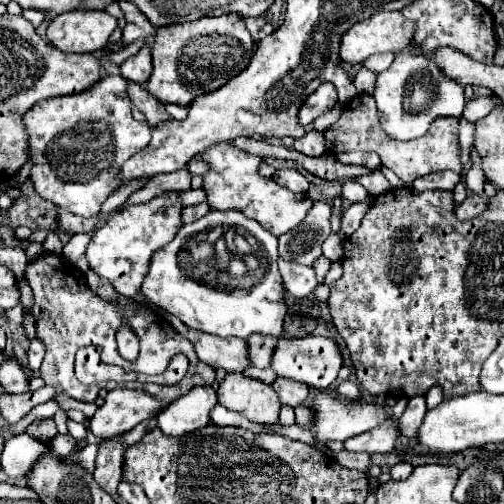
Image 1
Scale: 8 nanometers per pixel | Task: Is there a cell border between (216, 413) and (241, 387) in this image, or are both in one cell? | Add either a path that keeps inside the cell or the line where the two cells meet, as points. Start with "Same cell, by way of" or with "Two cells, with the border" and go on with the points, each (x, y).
Two cells, with the border (218, 403), (221, 404), (221, 406), (224, 406), (225, 408), (232, 410), (233, 412), (242, 414), (248, 421), (257, 424), (267, 425)

